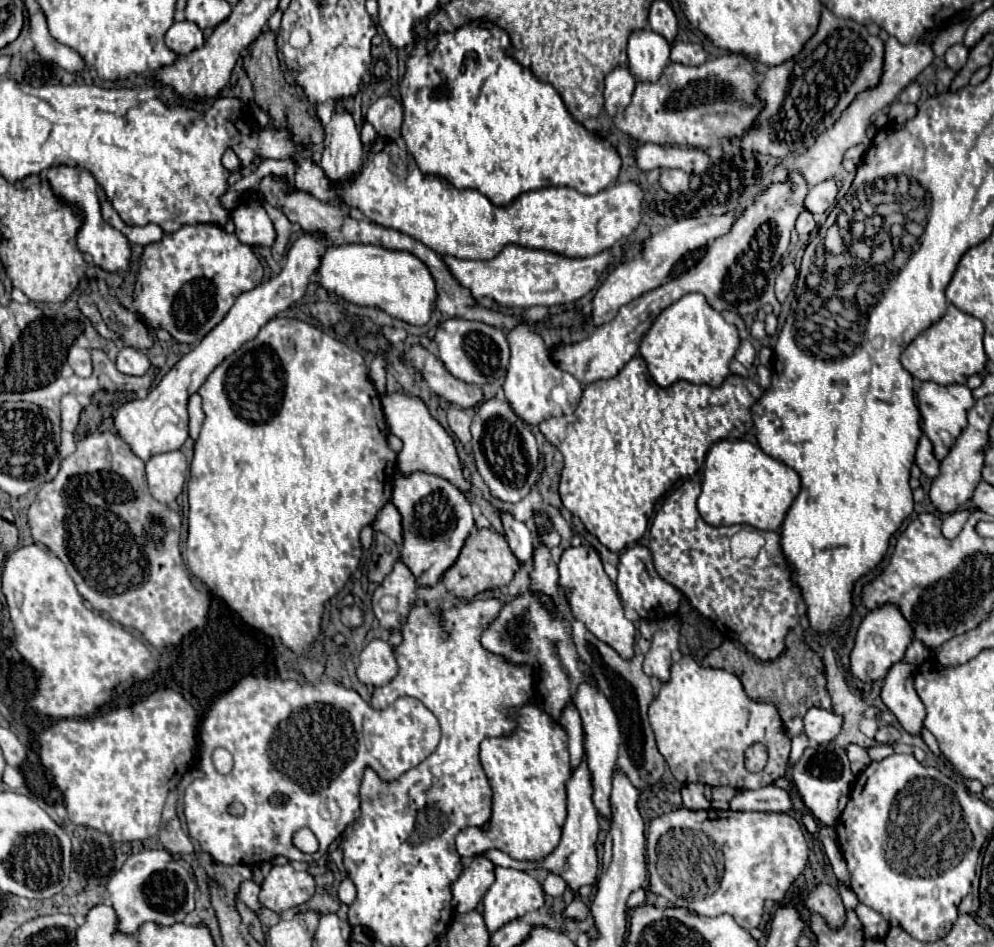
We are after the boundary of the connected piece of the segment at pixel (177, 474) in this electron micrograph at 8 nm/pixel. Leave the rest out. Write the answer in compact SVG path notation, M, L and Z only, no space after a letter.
M181 451L153 455L147 461L149 493L161 503L175 501L183 493L187 469L189 465Z

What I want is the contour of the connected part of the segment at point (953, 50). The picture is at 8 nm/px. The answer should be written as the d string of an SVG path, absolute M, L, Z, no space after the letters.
M953 45L953 47L949 47L947 53L945 53L947 67L953 69L953 71L959 71L965 65L965 61L967 61L967 53L969 51L967 51L965 45Z

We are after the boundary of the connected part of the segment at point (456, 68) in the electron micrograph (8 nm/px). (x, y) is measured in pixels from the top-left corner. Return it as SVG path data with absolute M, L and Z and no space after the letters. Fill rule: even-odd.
M477 19L477 21L471 21L463 27L459 27L455 33L441 33L441 35L433 37L431 41L417 41L415 43L415 47L411 51L411 57L407 59L405 79L401 83L401 99L403 99L403 109L405 109L401 135L407 143L409 153L415 157L419 169L423 173L433 173L433 175L441 175L441 177L449 179L449 183L453 183L457 189L477 189L493 205L509 205L519 195L527 193L527 191L537 191L537 189L551 187L551 185L565 185L565 187L577 189L579 193L587 193L587 195L595 195L595 193L607 189L609 185L613 185L617 181L619 171L621 171L621 157L619 157L617 149L603 135L599 135L597 131L589 131L587 127L577 123L569 115L561 95L555 91L553 85L539 81L535 75L531 75L529 69L521 67L517 61L507 57L507 53L503 49L507 45L509 45L507 31L503 31L501 27L497 27L495 23L491 23L487 19Z

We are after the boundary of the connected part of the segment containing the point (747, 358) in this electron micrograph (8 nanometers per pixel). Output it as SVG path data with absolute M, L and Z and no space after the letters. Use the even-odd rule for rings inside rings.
M741 341L739 349L735 353L735 359L749 369L753 365L753 361L755 361L755 349L753 349L753 345L749 341Z

